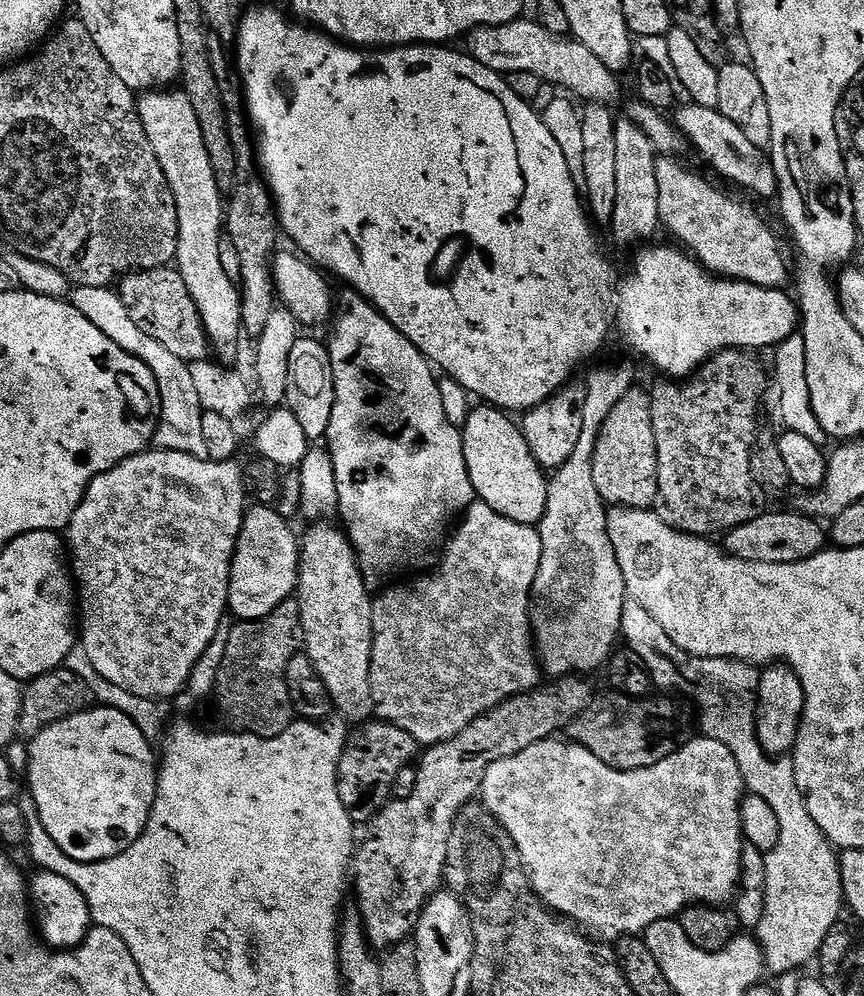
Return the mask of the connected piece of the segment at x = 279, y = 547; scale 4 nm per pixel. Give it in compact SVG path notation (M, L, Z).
M249 507L244 525L236 539L236 553L232 555L232 569L228 583L228 606L237 621L266 618L282 601L296 591L300 571L298 536L288 529L289 521L276 513L275 507Z

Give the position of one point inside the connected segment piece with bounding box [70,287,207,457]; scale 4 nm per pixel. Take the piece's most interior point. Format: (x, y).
(179, 429)

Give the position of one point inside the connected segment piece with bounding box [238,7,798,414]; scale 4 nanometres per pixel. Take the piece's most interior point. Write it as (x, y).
(415, 174)

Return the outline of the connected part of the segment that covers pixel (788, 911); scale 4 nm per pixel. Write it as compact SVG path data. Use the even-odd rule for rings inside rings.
M635 602L625 603L624 613L620 619L620 636L623 643L627 647L634 650L634 654L638 654L638 658L642 658L642 662L646 662L646 666L652 675L653 685L657 689L665 688L665 693L676 694L672 692L681 692L684 696L689 696L690 699L696 703L695 711L698 713L698 728L703 735L714 738L718 742L722 742L722 746L726 746L730 750L730 754L734 754L734 758L738 762L738 770L742 770L742 778L744 779L745 789L751 795L762 798L766 802L770 802L770 810L774 810L774 818L778 818L778 826L780 827L780 841L767 852L764 857L764 873L766 874L766 882L764 883L764 917L762 922L757 928L754 929L755 939L760 942L760 949L764 951L764 959L766 961L766 968L769 973L773 972L773 977L779 978L788 973L799 973L800 968L804 968L808 963L815 961L820 954L820 947L830 934L830 930L837 927L841 923L840 911L845 911L846 901L844 899L844 883L842 882L842 870L840 869L840 858L837 849L833 848L832 843L826 838L826 834L822 832L818 826L818 822L810 816L810 810L804 801L802 790L798 790L798 782L794 774L794 766L791 759L788 758L773 758L765 752L762 745L760 745L759 738L756 737L756 687L760 685L760 677L757 669L751 664L744 664L740 660L722 660L720 658L698 658L686 654L686 650L682 650L678 646L674 646L674 642L666 635L666 630L662 630L662 626L658 626L658 622L654 622L654 618L650 618L650 614L646 614L646 610L641 604Z

